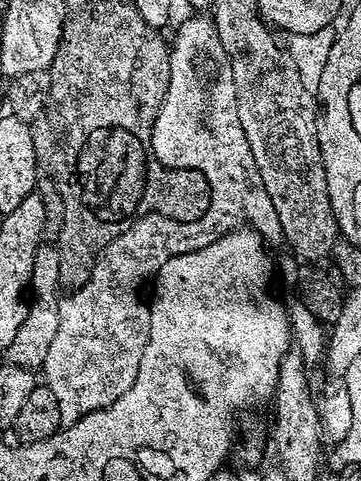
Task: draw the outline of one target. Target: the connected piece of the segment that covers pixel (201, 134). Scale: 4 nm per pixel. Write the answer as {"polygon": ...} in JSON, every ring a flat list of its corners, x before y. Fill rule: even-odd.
{"polygon":[[187,16,180,21,183,23,175,34,175,42,173,38,170,43,169,88,155,117,150,144,152,154,162,166,201,172,211,189,211,203,205,216,196,222,174,222,172,218,162,218,160,214,146,214,144,218,138,218,128,230,117,236,117,240,100,252,89,280,85,280,78,290,60,297,57,332,43,361,41,378,43,374,42,381,51,389,53,396,57,396,57,408,61,412,64,427,72,426,89,412,104,410,125,396,129,388,133,388,133,380,137,380,137,368,141,368,141,360,147,357,151,327,149,287,159,269,168,265,172,258,195,254,242,226,257,231,264,243,284,241,281,220,277,220,277,208,273,208,265,190,249,141,245,138,245,128,237,116,237,88,233,80,231,57,225,48,221,48,214,21,207,16,193,17]]}

